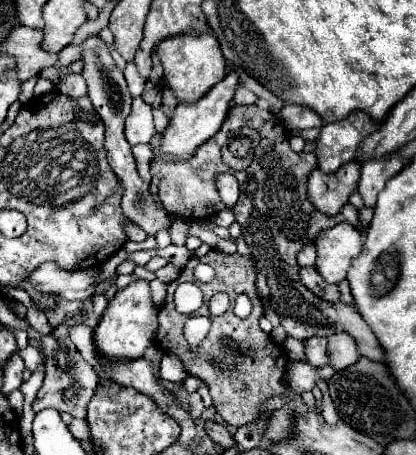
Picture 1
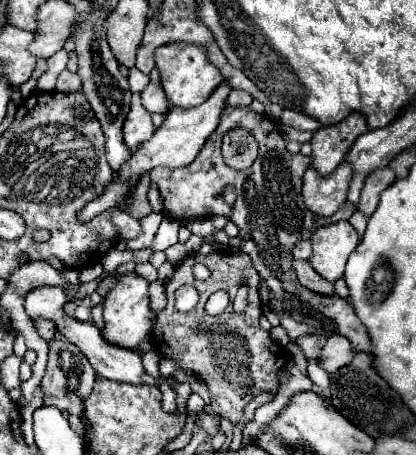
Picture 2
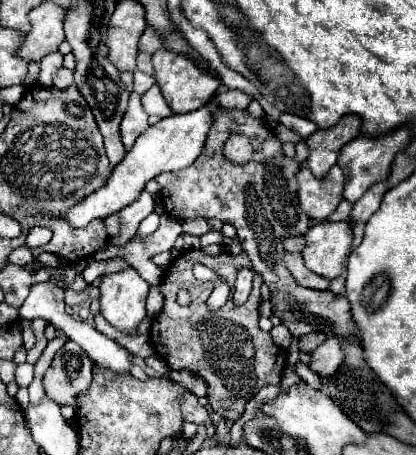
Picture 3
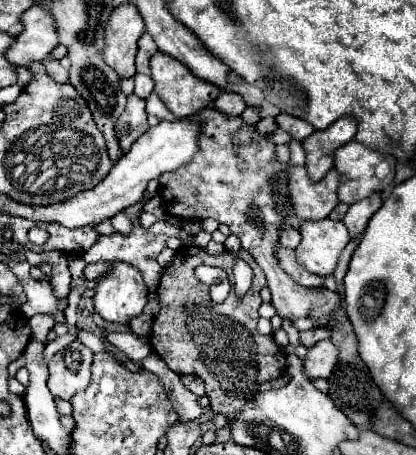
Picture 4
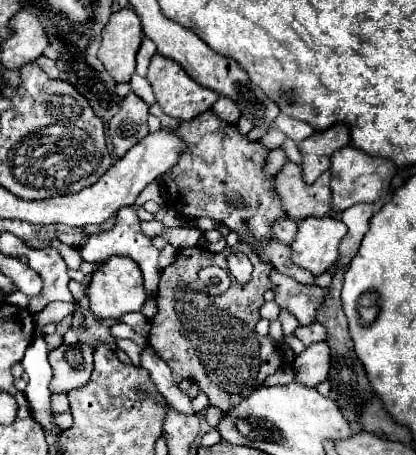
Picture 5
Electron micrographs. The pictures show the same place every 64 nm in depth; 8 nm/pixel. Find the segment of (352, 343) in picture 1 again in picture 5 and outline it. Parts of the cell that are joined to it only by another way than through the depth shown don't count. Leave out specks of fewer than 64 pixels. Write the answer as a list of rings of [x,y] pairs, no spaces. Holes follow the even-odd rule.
[[[316,342],[308,346],[300,356],[294,360],[294,370],[296,370],[296,380],[308,386],[316,386],[328,378],[330,372],[330,344]]]

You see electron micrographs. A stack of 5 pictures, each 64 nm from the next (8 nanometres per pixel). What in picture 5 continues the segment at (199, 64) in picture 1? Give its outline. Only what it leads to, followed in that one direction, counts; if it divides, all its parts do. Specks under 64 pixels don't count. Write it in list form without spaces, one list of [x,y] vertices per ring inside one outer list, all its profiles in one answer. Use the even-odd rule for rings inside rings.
[[[154,54],[154,56],[152,56],[146,78],[148,78],[150,84],[152,84],[156,102],[162,106],[162,110],[164,110],[168,116],[178,118],[180,122],[182,122],[182,120],[192,120],[192,116],[198,116],[200,112],[210,110],[212,104],[218,100],[218,94],[216,94],[214,90],[196,84],[196,82],[182,70],[182,66],[180,66],[176,60],[170,60],[170,58],[162,56],[162,54]]]

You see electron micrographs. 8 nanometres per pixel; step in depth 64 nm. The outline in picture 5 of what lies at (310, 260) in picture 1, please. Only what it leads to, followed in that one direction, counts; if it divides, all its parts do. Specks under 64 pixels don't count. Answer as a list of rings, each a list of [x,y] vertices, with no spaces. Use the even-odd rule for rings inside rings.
[[[290,218],[288,220],[278,220],[274,226],[272,226],[272,234],[276,240],[284,242],[284,244],[292,244],[294,238],[296,238],[296,232],[298,232],[298,226],[296,222],[292,222]]]

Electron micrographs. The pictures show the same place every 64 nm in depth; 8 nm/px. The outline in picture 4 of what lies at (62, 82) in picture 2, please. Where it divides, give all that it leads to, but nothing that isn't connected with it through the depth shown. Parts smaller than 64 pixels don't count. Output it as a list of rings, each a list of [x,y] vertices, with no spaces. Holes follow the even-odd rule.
[[[44,60],[42,64],[46,66],[46,72],[48,72],[48,76],[50,76],[54,82],[58,82],[58,84],[66,84],[66,82],[70,80],[70,78],[68,78],[68,76],[70,76],[68,70],[62,68],[58,60],[52,60],[52,62],[50,62],[50,60]]]

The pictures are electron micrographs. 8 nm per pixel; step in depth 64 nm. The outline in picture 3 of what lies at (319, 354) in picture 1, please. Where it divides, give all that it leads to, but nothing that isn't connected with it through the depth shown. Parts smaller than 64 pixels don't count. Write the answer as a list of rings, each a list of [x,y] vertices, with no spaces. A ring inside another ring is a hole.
[[[308,334],[308,336],[302,336],[302,338],[298,340],[298,348],[300,348],[300,352],[312,354],[324,340],[326,340],[324,334]]]

